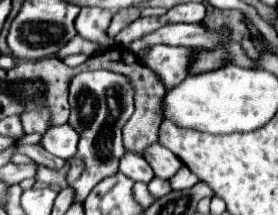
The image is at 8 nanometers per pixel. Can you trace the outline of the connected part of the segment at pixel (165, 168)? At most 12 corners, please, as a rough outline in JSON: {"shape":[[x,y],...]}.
{"shape":[[158,142],[141,154],[155,176],[169,180],[183,166]]}

